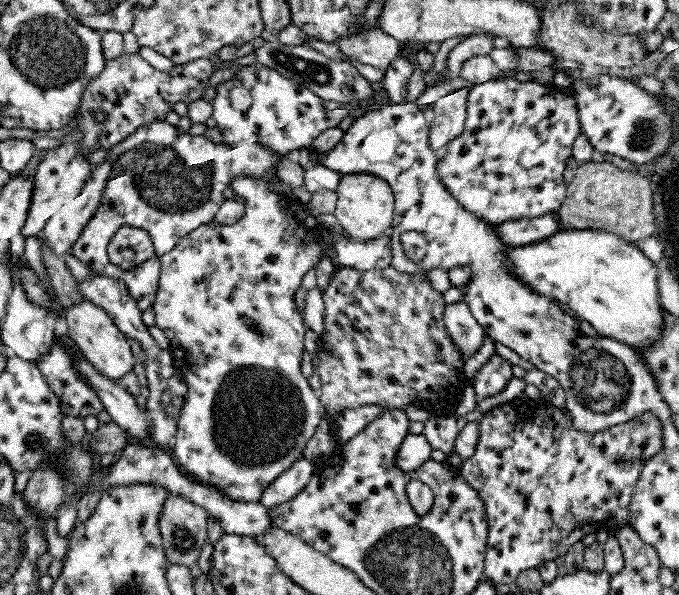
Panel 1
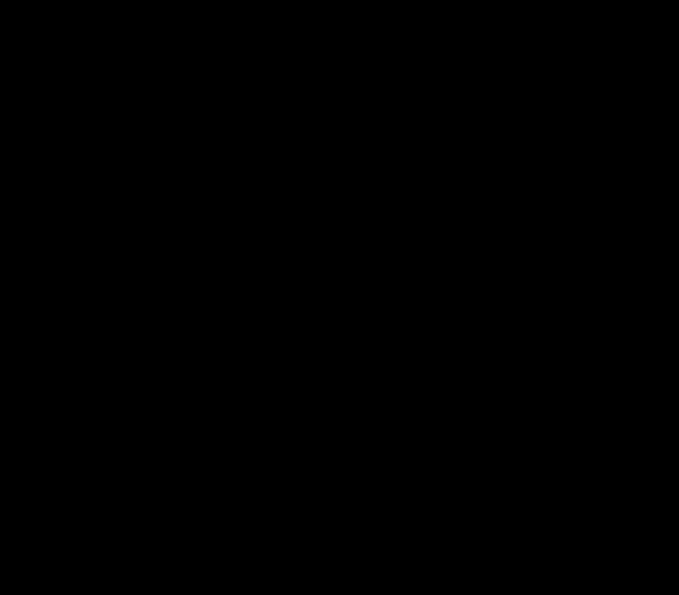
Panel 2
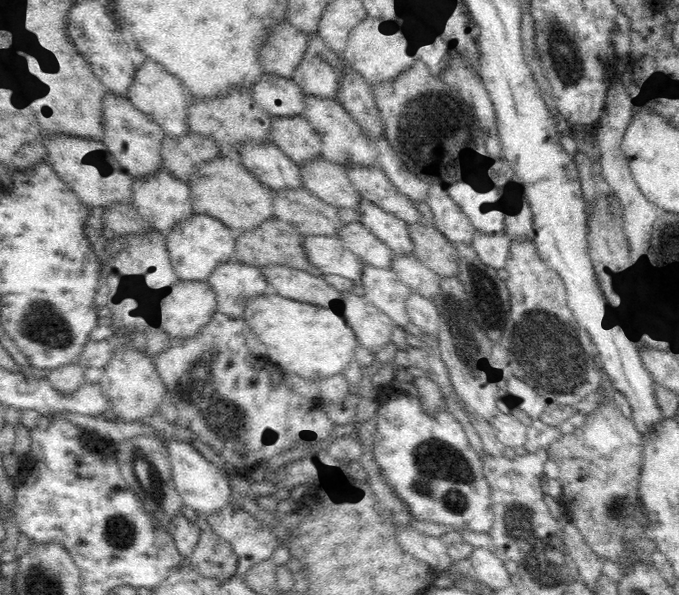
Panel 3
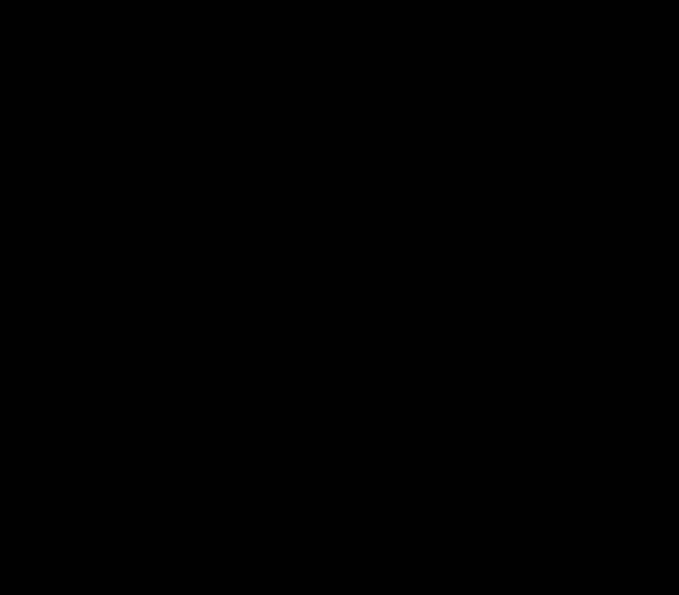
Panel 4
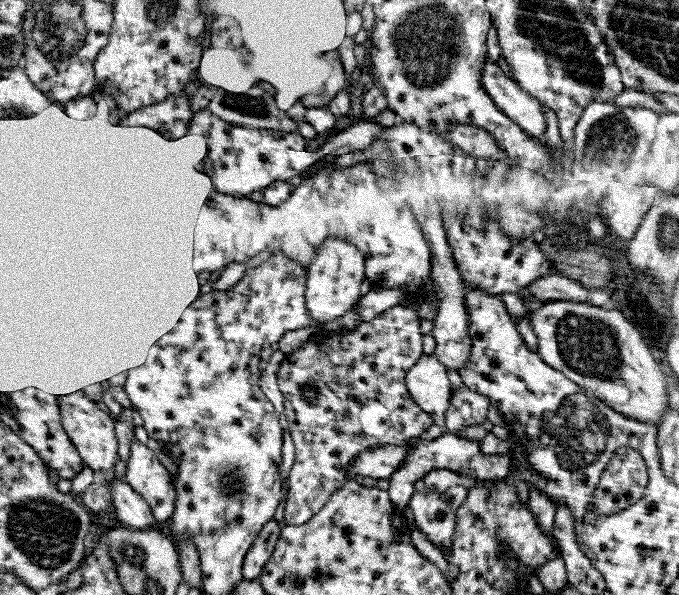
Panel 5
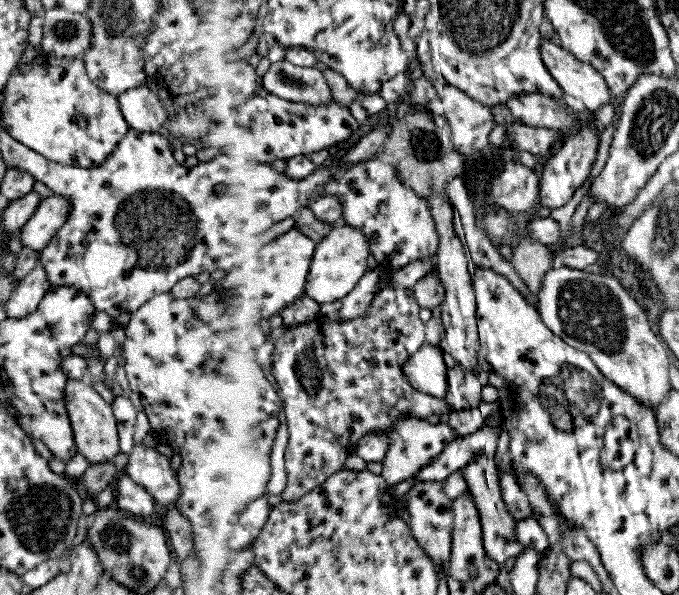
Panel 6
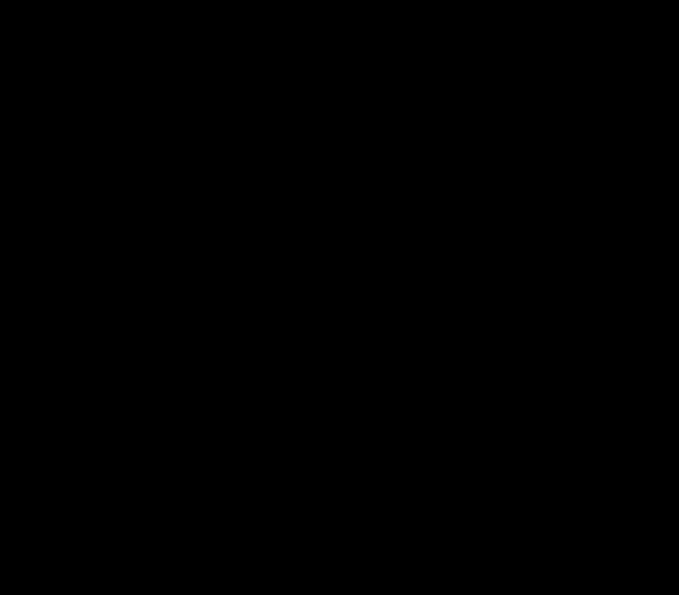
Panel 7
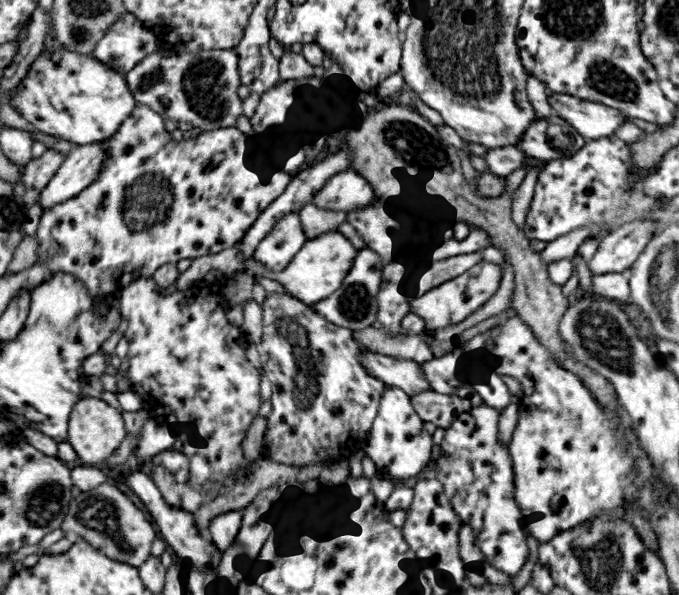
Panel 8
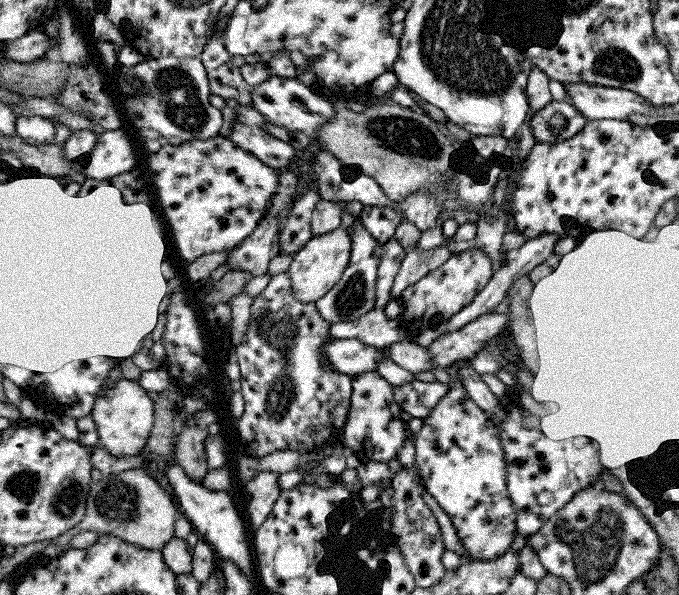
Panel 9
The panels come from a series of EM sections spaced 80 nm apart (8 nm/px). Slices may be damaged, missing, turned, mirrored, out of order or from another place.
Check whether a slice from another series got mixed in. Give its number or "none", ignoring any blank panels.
3

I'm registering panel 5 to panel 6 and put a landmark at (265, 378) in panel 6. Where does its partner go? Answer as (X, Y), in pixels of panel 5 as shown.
(266, 401)

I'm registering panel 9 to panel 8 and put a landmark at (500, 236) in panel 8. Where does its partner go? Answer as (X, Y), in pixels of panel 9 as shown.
(486, 228)

